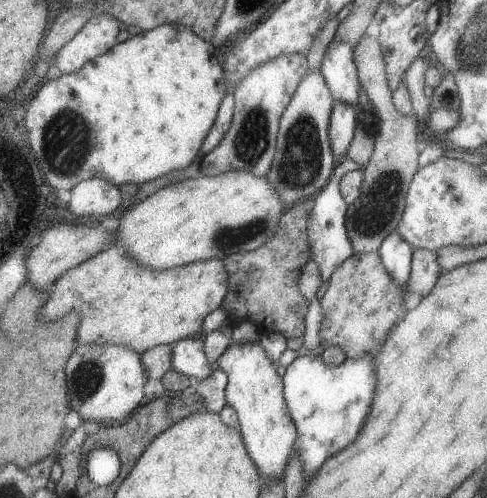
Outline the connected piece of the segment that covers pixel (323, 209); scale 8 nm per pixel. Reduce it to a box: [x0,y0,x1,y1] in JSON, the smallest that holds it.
[307,156,363,282]

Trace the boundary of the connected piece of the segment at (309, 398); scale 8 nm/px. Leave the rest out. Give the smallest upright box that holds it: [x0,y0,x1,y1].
[283,352,375,478]

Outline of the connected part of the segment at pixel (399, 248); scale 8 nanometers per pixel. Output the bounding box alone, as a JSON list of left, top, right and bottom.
[377,232,412,288]

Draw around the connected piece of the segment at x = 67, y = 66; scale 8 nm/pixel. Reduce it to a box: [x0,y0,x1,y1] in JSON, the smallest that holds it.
[53,12,119,74]

